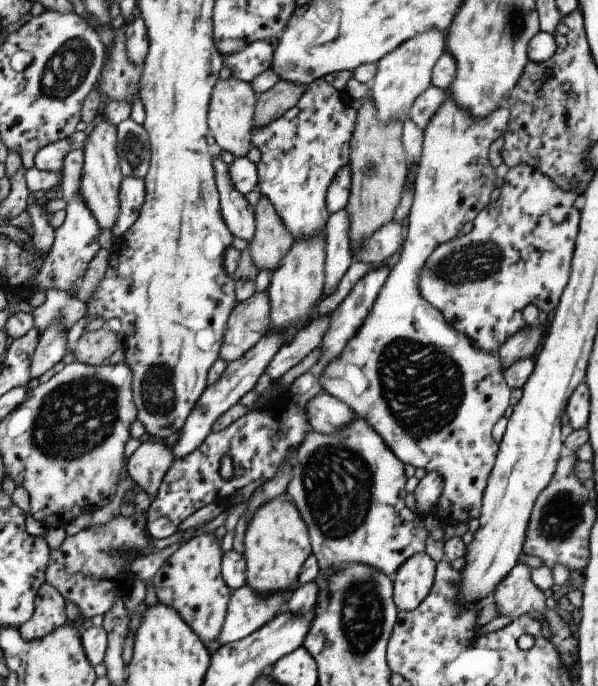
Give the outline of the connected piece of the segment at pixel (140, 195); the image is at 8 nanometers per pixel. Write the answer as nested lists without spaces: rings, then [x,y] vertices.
[[[122,176],[117,192],[119,212],[110,229],[114,237],[123,234],[135,220],[145,197],[144,180],[139,176]]]

